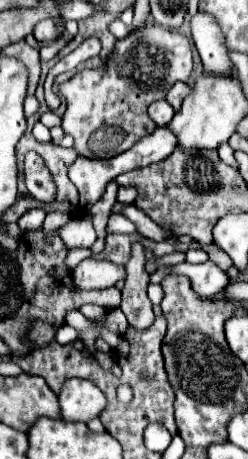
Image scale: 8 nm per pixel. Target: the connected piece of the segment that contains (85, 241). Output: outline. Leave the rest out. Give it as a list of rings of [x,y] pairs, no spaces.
[[[90,216],[74,218],[72,222],[60,228],[60,236],[66,248],[78,248],[78,246],[90,248],[96,242],[96,230],[92,226],[92,218]]]

